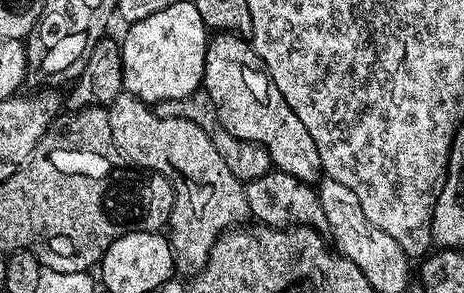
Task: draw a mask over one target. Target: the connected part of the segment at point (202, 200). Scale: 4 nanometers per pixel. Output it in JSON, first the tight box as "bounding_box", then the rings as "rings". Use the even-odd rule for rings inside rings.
{"bounding_box":[107,91,250,274],"rings":[[[124,91],[107,108],[111,123],[111,139],[117,150],[128,159],[131,165],[136,165],[138,169],[144,169],[150,173],[163,175],[173,184],[173,206],[169,215],[167,236],[173,252],[174,270],[178,274],[200,273],[221,235],[240,226],[244,222],[241,220],[250,216],[244,184],[239,179],[235,179],[235,175],[231,175],[227,163],[223,163],[223,155],[215,151],[215,143],[211,143],[211,139],[204,133],[203,128],[197,127],[195,123],[182,117],[155,115],[146,102]]]}

